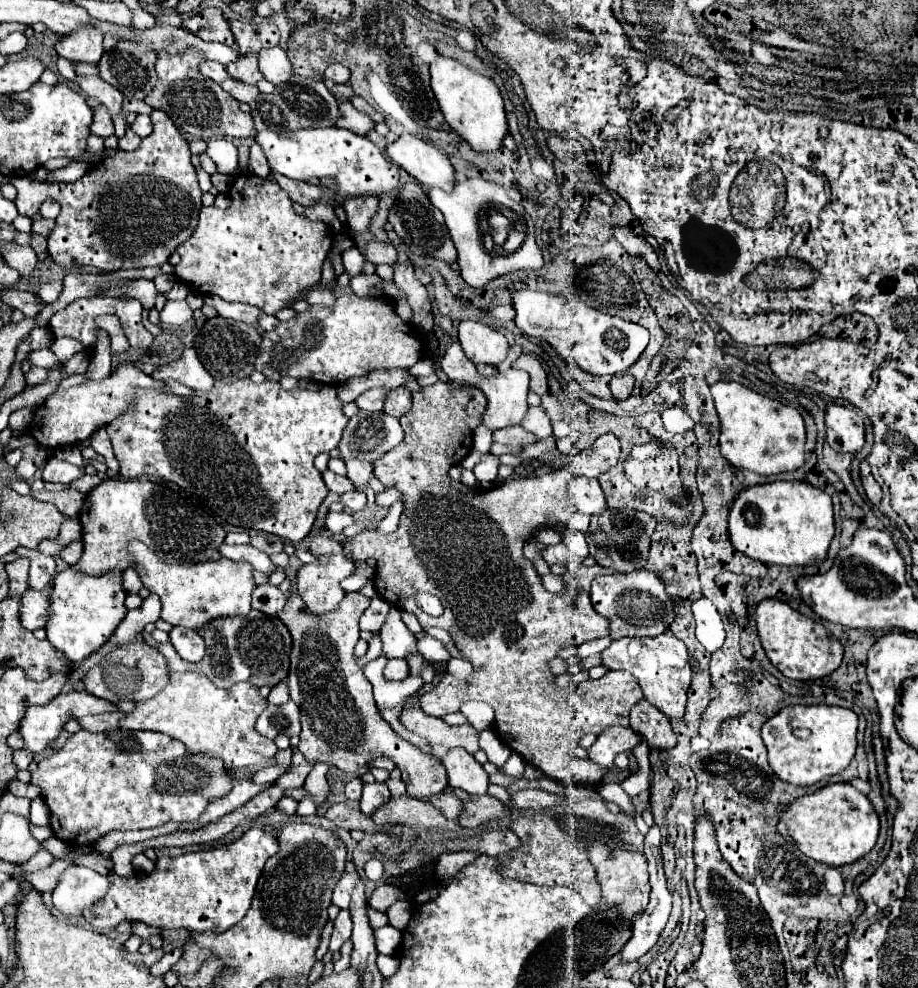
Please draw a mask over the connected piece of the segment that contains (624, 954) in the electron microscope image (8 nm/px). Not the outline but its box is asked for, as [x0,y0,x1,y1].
[621,826,671,962]

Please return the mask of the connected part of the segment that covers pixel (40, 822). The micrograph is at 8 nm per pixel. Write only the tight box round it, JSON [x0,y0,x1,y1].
[30,796,49,826]

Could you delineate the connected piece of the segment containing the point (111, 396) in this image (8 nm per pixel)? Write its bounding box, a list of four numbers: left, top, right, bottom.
[33,364,165,450]

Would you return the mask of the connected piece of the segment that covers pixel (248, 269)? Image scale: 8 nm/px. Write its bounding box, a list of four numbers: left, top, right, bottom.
[175,146,333,314]

